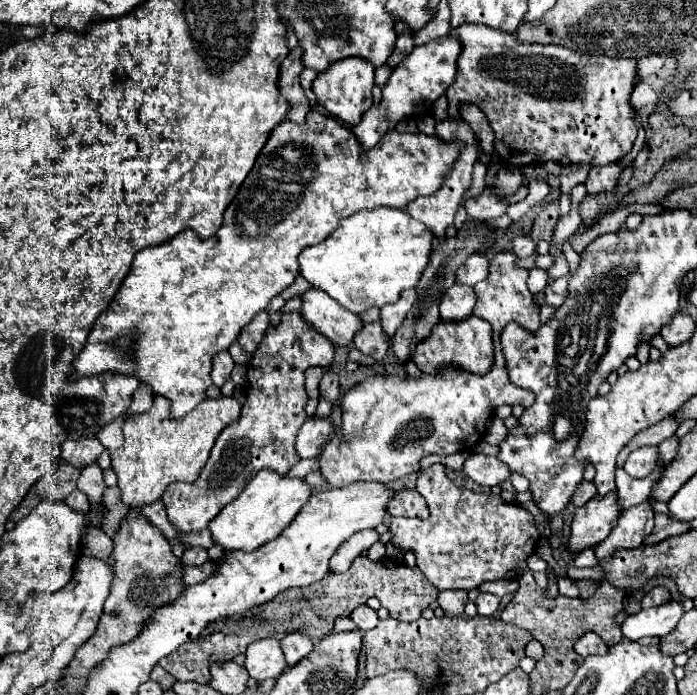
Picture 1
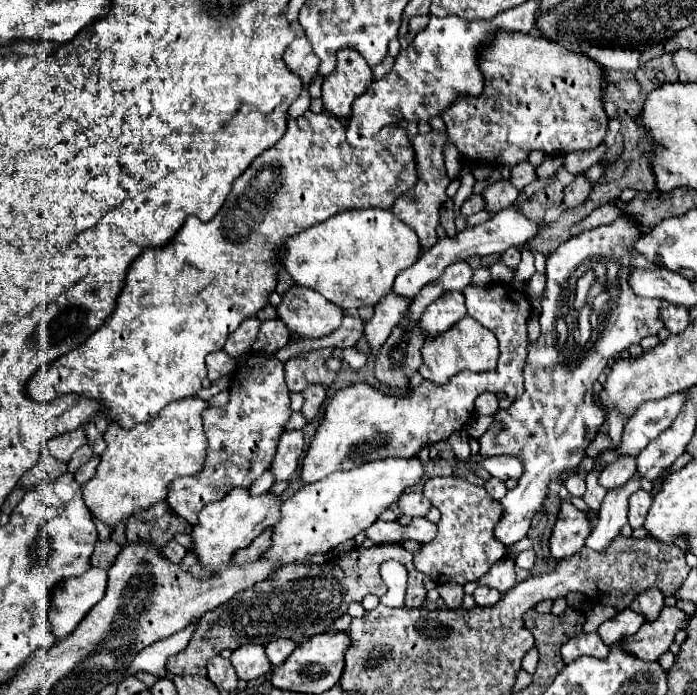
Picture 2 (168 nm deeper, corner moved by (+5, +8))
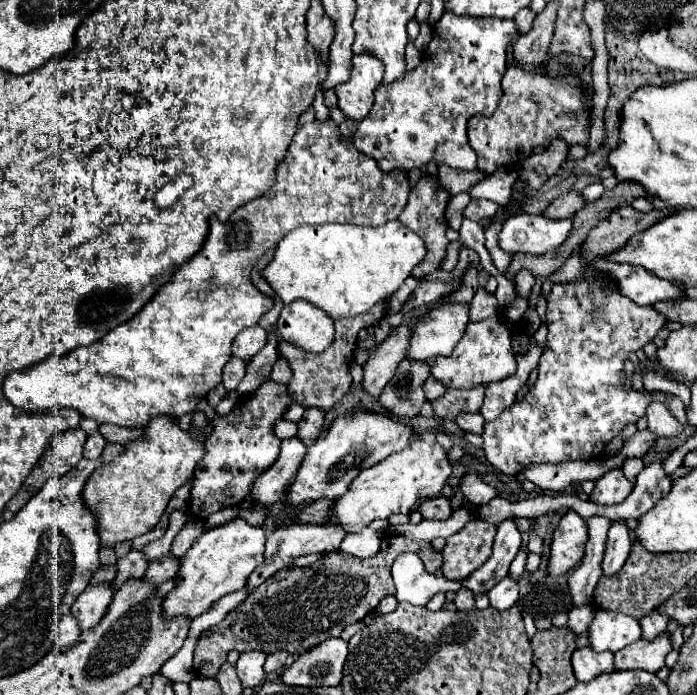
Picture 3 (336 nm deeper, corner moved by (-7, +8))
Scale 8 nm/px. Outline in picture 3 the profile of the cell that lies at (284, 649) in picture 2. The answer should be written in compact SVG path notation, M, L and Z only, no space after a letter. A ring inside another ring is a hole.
M284 651L270 653L270 655L268 655L268 659L266 659L266 665L264 665L266 673L270 673L270 671L276 671L276 669L284 669L284 667L286 667L286 661L288 661L288 657L290 657L290 653L284 653Z

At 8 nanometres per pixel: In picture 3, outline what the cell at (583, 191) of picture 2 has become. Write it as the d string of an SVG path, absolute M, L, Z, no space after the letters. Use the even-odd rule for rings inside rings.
M568 191L554 199L544 215L552 219L572 219L582 207L586 207L586 199L578 191Z

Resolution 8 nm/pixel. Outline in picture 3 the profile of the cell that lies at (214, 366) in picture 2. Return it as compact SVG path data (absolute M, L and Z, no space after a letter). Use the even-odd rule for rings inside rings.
M232 357L232 359L224 365L224 375L222 375L222 383L224 383L224 387L226 387L228 391L236 389L238 383L242 381L244 373L246 373L246 363L240 361L238 357Z

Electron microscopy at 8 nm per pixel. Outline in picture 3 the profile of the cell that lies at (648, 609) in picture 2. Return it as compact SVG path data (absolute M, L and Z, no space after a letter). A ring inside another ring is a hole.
M654 609L652 613L644 615L640 619L640 625L642 625L642 639L654 639L656 635L660 635L662 631L666 631L666 625L668 625L668 617L660 615L658 609Z

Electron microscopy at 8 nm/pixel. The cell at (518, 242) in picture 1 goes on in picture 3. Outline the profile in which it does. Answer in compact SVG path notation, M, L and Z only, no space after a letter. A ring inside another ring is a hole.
M520 269L520 273L516 273L514 281L516 281L516 293L520 297L528 297L536 283L536 279L532 277L532 273L528 273L528 269Z

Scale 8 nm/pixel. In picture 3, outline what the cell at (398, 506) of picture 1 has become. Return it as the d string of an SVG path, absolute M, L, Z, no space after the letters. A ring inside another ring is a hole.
M430 497L428 501L424 501L418 511L422 513L424 519L448 519L452 509L450 509L450 501L446 497Z

